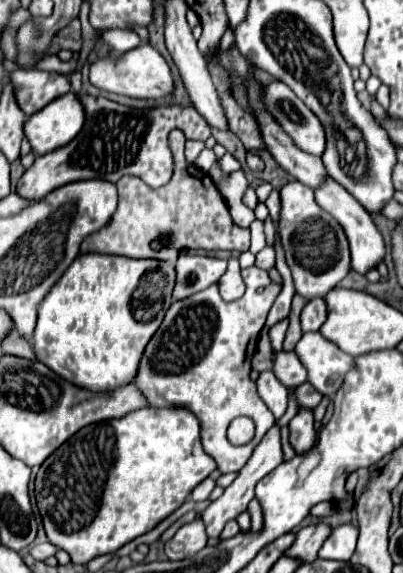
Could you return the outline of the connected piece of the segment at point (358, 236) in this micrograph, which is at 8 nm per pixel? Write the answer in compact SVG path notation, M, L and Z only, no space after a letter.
M328 179L320 189L316 189L316 201L318 205L330 213L338 223L340 227L344 229L346 237L348 237L348 243L350 243L350 253L352 253L352 269L358 271L358 273L366 273L370 267L376 267L382 259L384 259L384 253L386 253L386 245L384 245L384 239L380 235L380 231L376 229L370 213L342 187L338 185L336 181Z

